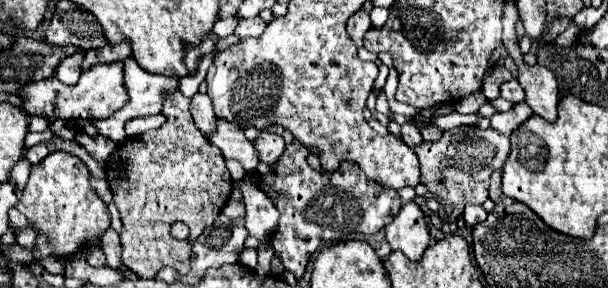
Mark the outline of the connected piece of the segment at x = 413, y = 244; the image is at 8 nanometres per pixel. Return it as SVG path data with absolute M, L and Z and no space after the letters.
M415 202L403 204L399 214L385 228L385 240L393 250L401 250L409 260L419 260L429 246L425 216Z

